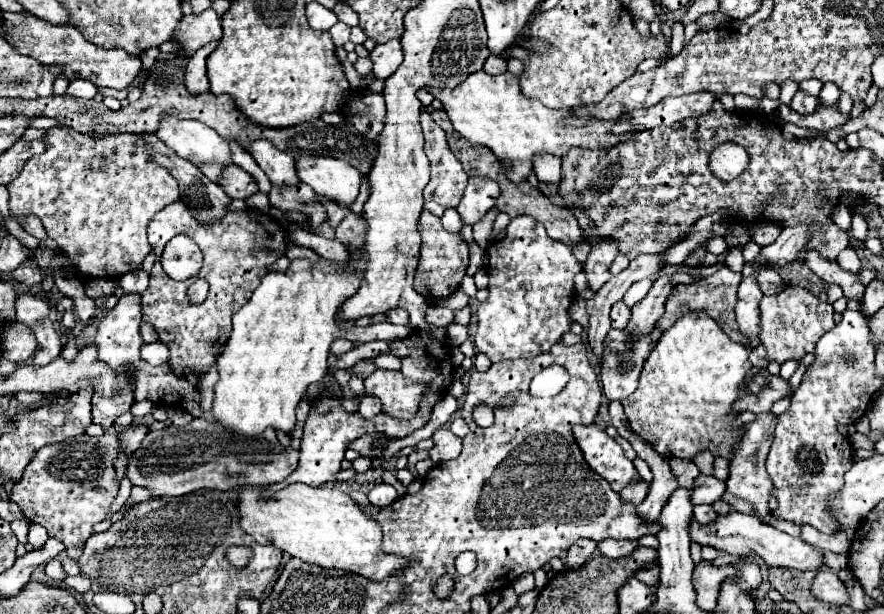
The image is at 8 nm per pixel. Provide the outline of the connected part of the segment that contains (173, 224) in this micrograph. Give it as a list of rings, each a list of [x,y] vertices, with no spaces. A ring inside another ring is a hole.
[[[182,201],[170,203],[162,209],[148,225],[148,239],[156,257],[162,255],[162,247],[174,235],[188,235],[192,237],[204,253],[204,267],[196,275],[206,279],[210,285],[208,297],[202,305],[188,303],[188,287],[190,281],[172,281],[166,273],[162,273],[160,259],[156,259],[150,271],[150,285],[142,293],[142,319],[150,321],[160,337],[162,343],[170,349],[170,367],[180,377],[186,377],[190,369],[196,377],[206,373],[210,365],[216,363],[220,349],[226,345],[230,331],[232,331],[232,315],[244,307],[250,299],[252,291],[258,287],[260,279],[268,273],[268,267],[284,255],[284,247],[288,243],[288,235],[282,225],[268,215],[262,215],[254,209],[246,211],[228,211],[220,221],[218,227],[204,227],[198,223],[188,211]]]

